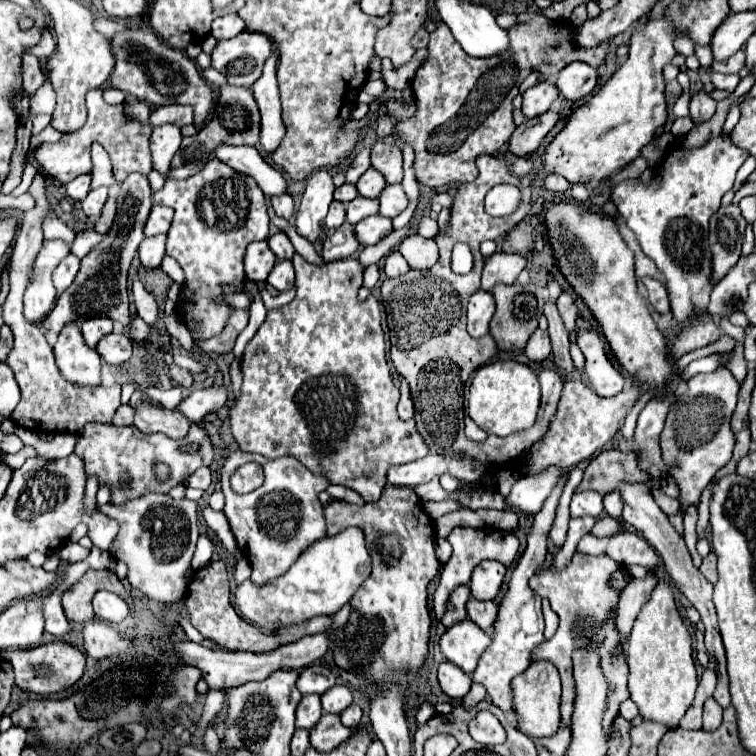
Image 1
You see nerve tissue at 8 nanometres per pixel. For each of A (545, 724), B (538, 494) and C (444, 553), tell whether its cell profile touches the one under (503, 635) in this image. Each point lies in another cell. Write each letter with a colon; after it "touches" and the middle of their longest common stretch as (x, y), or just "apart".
A: touches (512, 691)
B: touches (549, 494)
C: apart

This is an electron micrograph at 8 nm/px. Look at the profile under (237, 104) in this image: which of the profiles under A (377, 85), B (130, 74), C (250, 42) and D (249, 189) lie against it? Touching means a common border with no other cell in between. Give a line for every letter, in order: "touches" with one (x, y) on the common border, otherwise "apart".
A: apart
B: touches (210, 114)
C: touches (239, 85)
D: touches (171, 163)

